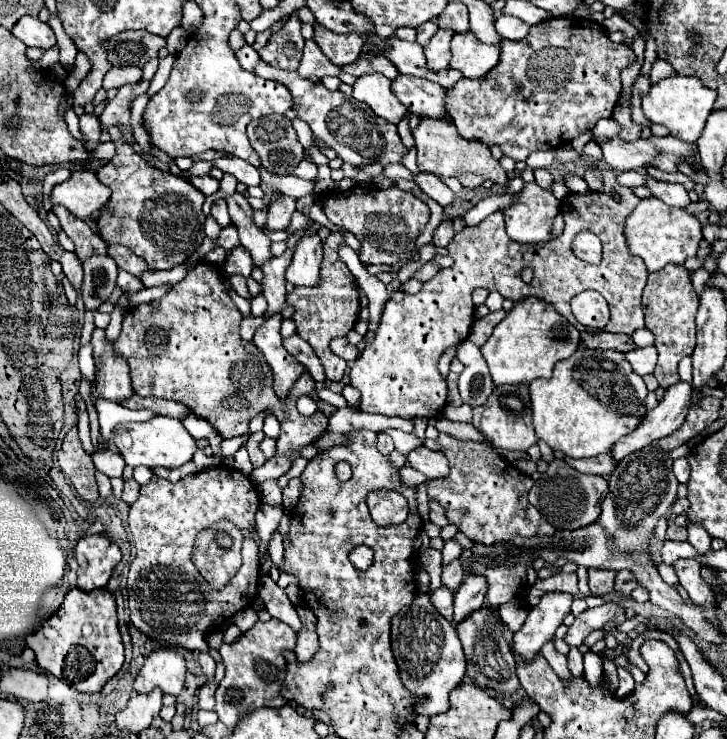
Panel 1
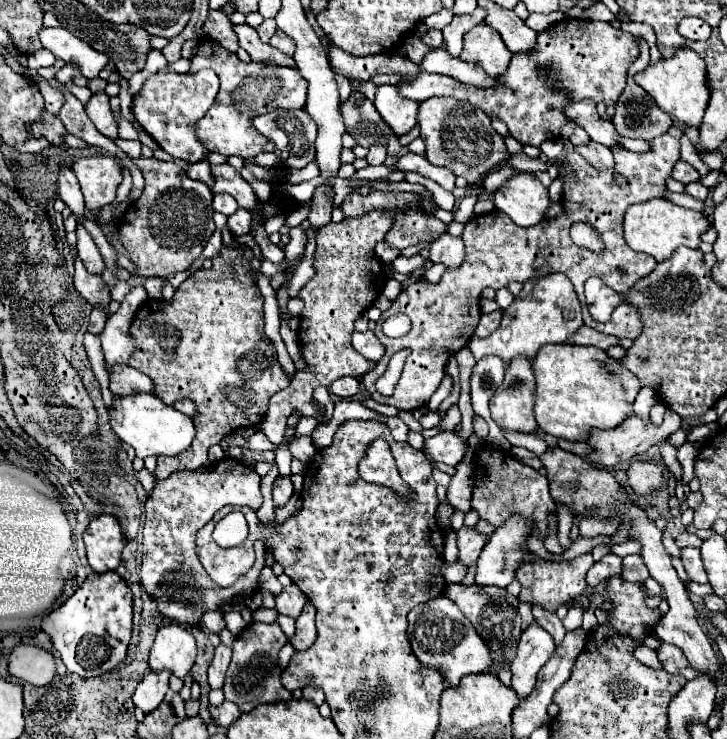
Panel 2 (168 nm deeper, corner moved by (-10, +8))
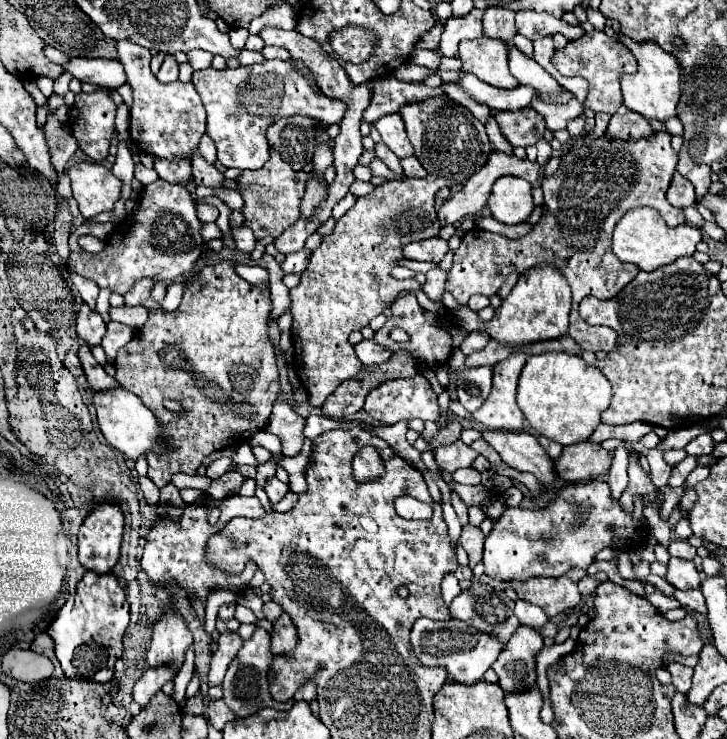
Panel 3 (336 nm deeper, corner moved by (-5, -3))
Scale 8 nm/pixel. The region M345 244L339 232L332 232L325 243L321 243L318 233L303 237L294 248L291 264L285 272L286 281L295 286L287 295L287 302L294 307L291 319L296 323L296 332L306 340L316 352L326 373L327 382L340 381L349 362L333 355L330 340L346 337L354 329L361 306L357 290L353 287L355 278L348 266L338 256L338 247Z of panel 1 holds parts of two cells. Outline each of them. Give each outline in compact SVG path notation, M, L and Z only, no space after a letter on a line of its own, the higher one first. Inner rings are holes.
M332 232L323 243L323 259L321 262L321 284L310 287L295 287L287 295L287 302L294 307L291 319L296 323L296 332L300 338L306 340L316 352L326 373L327 382L340 381L345 374L349 362L333 355L330 350L330 340L337 337L346 337L354 329L358 320L358 311L361 306L357 290L353 287L355 278L348 266L338 256L338 247L345 244L344 237L339 232Z
M318 233L303 237L294 248L291 264L286 268L286 281L295 287L315 288L319 286L322 259L323 243Z

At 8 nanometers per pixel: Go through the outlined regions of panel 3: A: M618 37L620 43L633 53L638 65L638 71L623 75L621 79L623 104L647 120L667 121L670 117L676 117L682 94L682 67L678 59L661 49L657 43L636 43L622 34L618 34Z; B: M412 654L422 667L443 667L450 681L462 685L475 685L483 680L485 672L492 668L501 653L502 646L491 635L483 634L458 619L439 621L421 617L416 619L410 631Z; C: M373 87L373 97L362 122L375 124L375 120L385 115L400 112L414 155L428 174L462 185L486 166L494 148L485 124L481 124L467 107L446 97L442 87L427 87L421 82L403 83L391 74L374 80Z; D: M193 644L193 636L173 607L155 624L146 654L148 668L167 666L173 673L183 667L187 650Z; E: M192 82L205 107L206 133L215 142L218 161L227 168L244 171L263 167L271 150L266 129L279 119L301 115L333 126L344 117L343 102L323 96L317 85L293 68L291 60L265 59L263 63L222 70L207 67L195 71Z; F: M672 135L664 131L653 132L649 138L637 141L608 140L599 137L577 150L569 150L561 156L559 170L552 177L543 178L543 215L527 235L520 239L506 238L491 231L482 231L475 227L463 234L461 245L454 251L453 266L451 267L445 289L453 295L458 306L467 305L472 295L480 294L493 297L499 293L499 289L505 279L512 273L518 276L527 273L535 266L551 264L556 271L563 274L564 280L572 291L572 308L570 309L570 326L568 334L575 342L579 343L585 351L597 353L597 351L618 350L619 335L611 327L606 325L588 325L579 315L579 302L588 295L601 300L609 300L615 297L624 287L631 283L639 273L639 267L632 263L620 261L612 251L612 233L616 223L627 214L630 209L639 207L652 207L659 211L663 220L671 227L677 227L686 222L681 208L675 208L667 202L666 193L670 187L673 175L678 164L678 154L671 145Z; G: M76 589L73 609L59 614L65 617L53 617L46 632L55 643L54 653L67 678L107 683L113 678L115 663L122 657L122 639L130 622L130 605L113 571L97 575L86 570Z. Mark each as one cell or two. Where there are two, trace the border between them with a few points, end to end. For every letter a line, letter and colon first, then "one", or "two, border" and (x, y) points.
A: one
B: one
C: two, border (445, 97), (423, 98), (417, 102), (407, 104), (400, 111)
D: one
E: one
F: one
G: one

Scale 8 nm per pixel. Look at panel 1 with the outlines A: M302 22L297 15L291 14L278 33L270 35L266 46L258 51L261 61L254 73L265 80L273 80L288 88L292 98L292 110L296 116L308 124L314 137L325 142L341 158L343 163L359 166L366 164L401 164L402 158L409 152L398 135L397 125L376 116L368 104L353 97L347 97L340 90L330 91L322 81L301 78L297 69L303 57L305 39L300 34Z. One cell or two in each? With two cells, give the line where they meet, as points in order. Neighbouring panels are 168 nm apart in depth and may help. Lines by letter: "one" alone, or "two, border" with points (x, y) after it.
A: two, border (261, 61), (263, 60), (281, 69), (296, 71)

